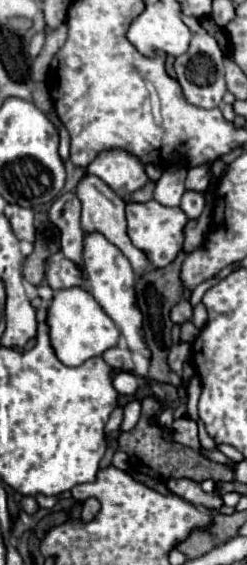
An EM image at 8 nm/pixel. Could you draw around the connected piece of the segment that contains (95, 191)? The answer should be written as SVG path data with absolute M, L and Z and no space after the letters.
M84 174L76 186L76 196L82 202L82 228L88 232L102 232L114 246L118 246L124 256L130 260L132 268L136 272L144 272L146 270L146 258L142 256L142 252L138 248L132 246L128 234L126 234L126 216L124 216L124 200L116 198L116 194L112 194L112 190L108 190L108 186L104 186L104 182L100 182L100 178L92 176L92 174Z

